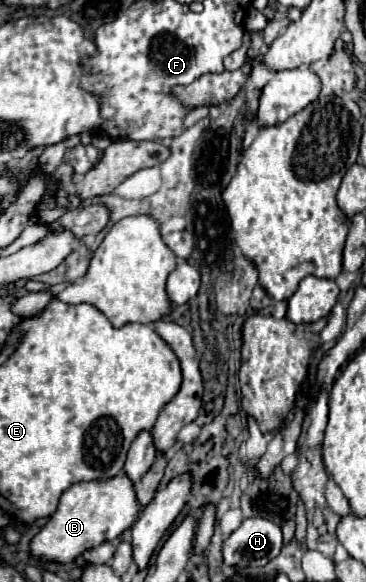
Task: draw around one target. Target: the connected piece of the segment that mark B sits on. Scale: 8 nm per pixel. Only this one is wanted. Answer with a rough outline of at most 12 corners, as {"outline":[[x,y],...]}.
{"outline":[[124,472],[78,482],[32,538],[34,558],[72,562],[118,538],[140,504]]}

